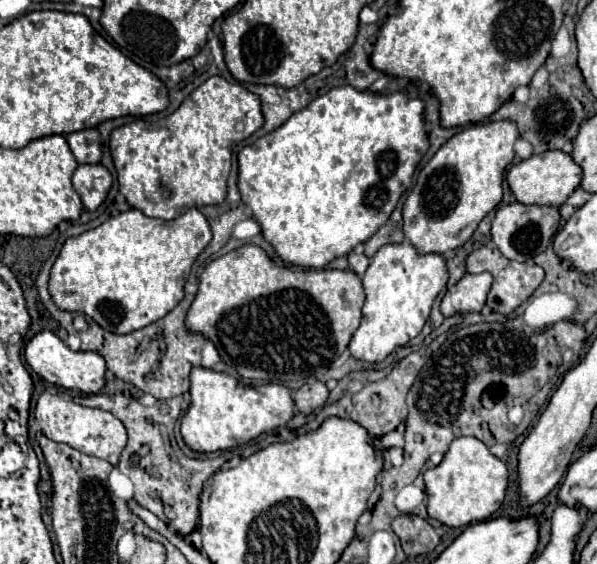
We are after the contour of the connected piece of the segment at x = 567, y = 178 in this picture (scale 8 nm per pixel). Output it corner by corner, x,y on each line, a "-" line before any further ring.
551,150
543,154
535,154
507,172
507,182
517,202
535,204
535,206
561,206
567,196
581,184
581,168
573,162
573,158
561,150

